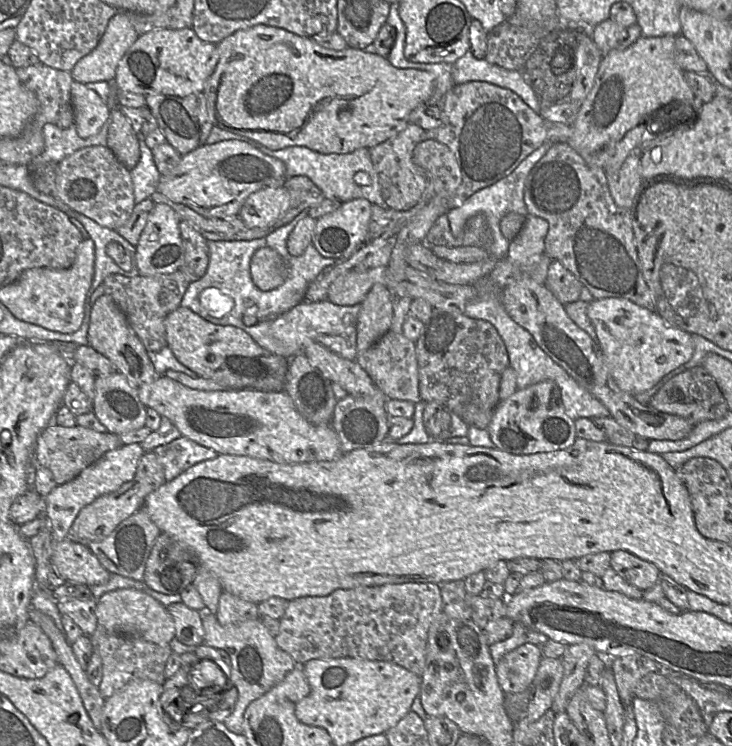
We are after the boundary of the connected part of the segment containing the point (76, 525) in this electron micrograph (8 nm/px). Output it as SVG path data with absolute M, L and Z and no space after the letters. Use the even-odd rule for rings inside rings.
M145 452L138 462L136 474L131 481L123 484L118 490L97 498L78 513L69 530L68 538L86 545L105 539L123 520L138 512L146 496L165 482L167 480L164 469L156 454Z

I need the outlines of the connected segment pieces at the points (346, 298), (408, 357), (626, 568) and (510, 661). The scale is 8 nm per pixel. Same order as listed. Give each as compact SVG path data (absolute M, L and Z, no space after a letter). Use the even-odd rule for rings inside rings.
M376 267L366 272L350 270L338 276L331 284L327 300L336 305L361 304L374 284L389 284L389 268Z
M389 330L373 346L360 354L357 353L355 361L387 399L410 401L414 404L421 402L415 344L402 333Z
M625 550L611 552L610 566L629 584L643 592L659 582L658 567Z
M526 643L505 654L496 664L498 683L505 694L531 687L543 658L541 646Z

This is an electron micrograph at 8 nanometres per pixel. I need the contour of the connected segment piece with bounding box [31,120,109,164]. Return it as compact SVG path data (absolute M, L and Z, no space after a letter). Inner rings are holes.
M109 120L97 134L84 139L79 137L74 124L69 128L61 129L55 124L46 123L43 127L44 151L31 163L59 164L64 158L84 147L106 146L108 124Z

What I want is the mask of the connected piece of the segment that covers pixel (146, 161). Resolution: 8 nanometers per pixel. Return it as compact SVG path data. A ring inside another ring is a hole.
M140 140L140 159L137 165L130 170L133 184L135 204L149 199L157 191L160 173L155 165L152 150Z

